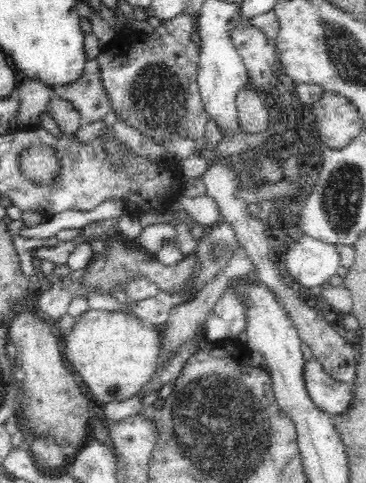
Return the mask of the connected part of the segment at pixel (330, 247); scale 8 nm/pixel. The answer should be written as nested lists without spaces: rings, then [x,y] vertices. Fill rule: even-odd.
[[[304,235],[285,253],[282,265],[301,287],[322,286],[341,267],[339,246]]]

